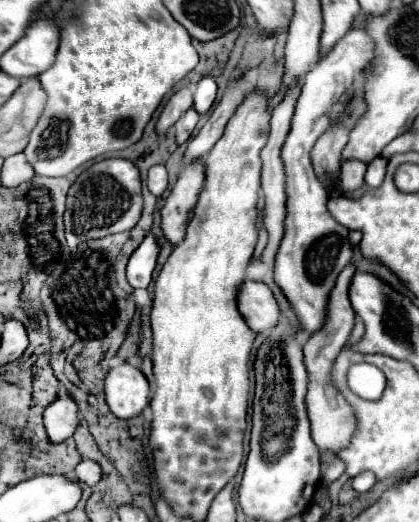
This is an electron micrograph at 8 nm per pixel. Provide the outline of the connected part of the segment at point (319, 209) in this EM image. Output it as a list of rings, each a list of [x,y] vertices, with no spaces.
[[[363,26],[353,28],[343,40],[339,40],[331,52],[317,62],[317,66],[303,78],[301,96],[295,106],[293,126],[283,146],[283,162],[287,172],[287,218],[285,218],[285,236],[275,258],[275,282],[283,288],[287,300],[295,308],[303,330],[315,332],[325,320],[327,296],[335,286],[339,272],[349,264],[353,246],[349,242],[349,230],[341,226],[327,210],[327,192],[319,184],[319,178],[313,172],[309,152],[317,138],[329,130],[331,108],[343,100],[351,90],[355,74],[359,74],[369,60],[375,56],[375,42],[367,36]]]

